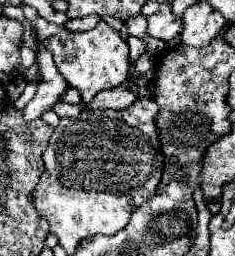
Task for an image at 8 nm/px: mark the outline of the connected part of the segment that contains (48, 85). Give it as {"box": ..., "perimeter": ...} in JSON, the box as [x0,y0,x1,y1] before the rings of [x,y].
{"box":[24,46,70,120],"perimeter":[[[40,46],[40,54],[38,54],[38,66],[42,70],[42,82],[36,90],[36,96],[24,108],[24,120],[36,120],[44,112],[52,110],[54,104],[62,102],[62,96],[70,88],[68,82],[64,80],[64,76],[54,66],[50,52],[44,50],[42,46]]]}

